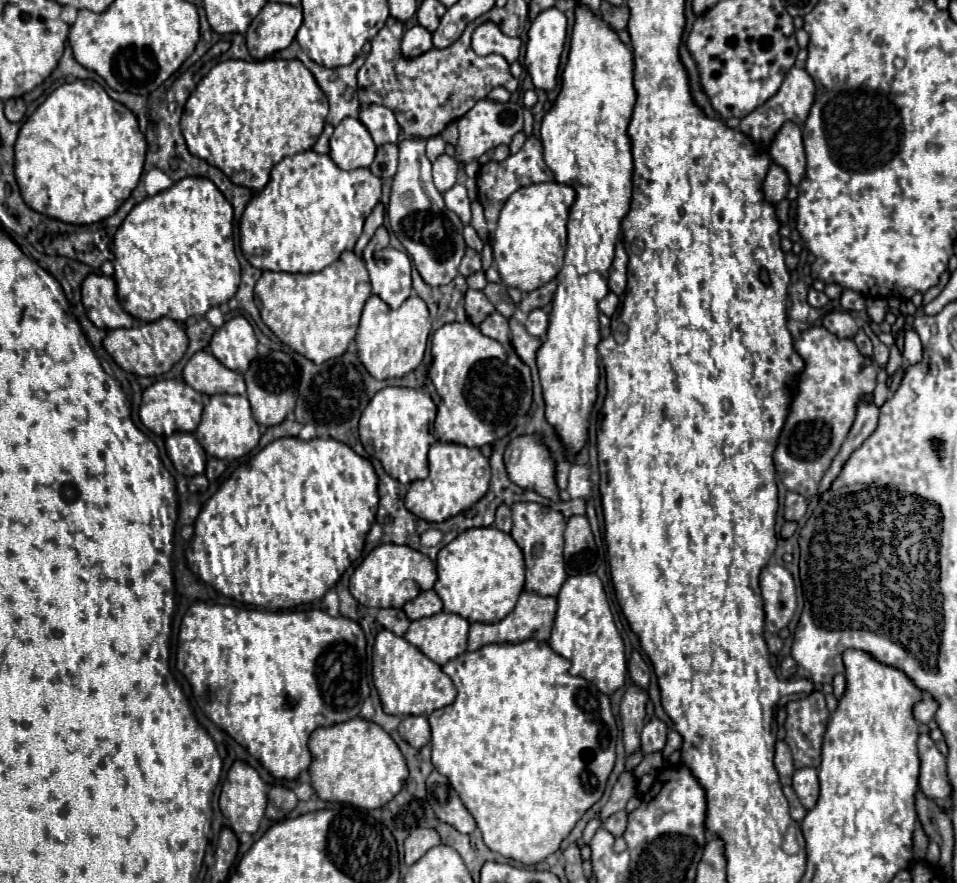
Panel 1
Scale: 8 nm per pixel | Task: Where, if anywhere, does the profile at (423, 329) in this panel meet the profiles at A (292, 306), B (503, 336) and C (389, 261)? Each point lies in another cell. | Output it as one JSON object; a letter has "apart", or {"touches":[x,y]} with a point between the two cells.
{"A":{"touches":[360,318]},"B":"apart","C":{"touches":[388,304]}}

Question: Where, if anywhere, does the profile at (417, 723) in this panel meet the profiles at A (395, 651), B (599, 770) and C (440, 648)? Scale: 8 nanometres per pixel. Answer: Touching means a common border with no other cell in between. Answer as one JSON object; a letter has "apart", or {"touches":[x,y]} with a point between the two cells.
{"A":{"touches":[414,714]},"B":{"touches":[430,729]},"C":"apart"}

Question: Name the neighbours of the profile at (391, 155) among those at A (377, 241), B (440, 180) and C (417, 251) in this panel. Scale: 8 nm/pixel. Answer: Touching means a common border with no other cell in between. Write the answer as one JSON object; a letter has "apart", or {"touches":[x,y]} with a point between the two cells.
{"A":"apart","B":"apart","C":{"touches":[397,160]}}

